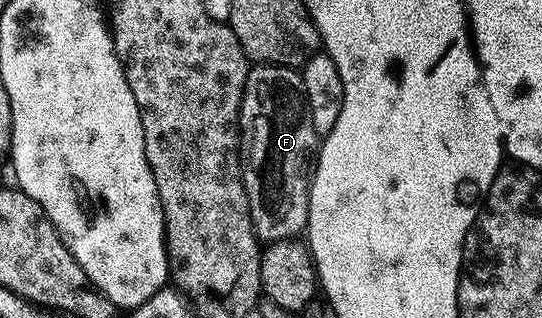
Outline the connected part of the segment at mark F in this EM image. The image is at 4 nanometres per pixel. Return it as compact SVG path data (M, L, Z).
M254 64L245 80L239 114L239 145L243 150L243 176L258 242L288 241L306 232L309 224L309 182L319 152L319 138L311 123L305 84L296 68Z

